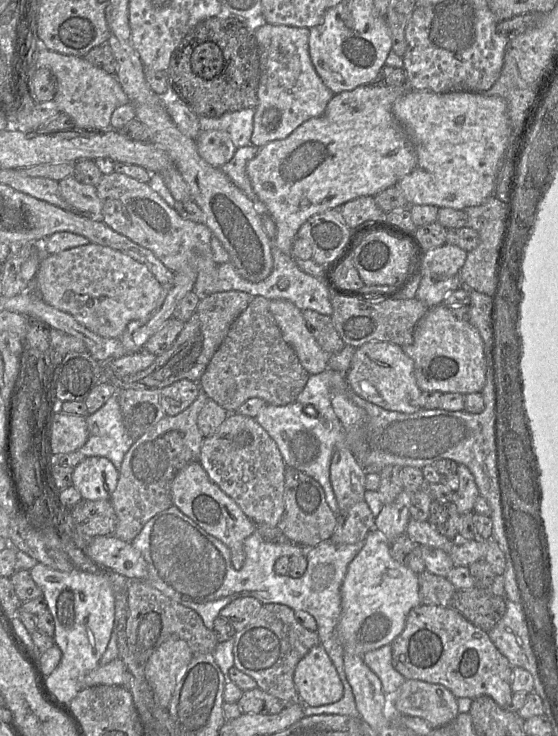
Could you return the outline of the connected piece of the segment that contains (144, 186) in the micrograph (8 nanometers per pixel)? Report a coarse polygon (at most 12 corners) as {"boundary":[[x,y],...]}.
{"boundary":[[122,173],[96,186],[101,220],[193,291],[217,280],[211,230],[183,219],[147,183]]}

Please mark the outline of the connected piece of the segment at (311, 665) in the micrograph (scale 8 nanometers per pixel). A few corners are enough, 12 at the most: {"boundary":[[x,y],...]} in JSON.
{"boundary":[[321,644],[298,662],[293,680],[305,706],[343,696]]}

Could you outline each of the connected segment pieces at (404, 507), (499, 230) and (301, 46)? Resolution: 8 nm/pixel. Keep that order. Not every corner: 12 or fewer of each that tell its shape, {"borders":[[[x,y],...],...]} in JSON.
{"borders":[[[403,490],[375,517],[389,542],[406,532],[412,494]],[[494,195],[463,210],[479,234],[461,284],[493,297],[508,206]],[[304,27],[255,31],[251,143],[287,138],[335,95]]]}

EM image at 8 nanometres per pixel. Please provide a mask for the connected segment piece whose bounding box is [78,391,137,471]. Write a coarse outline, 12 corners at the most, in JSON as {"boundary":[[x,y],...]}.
{"boundary":[[116,391],[86,416],[78,450],[108,458],[119,471],[133,439]]}

